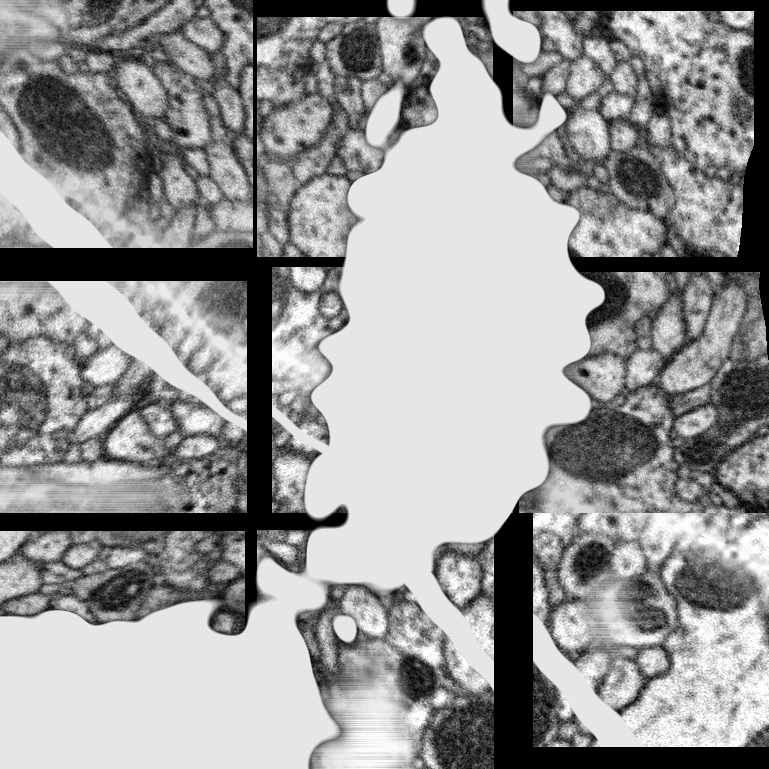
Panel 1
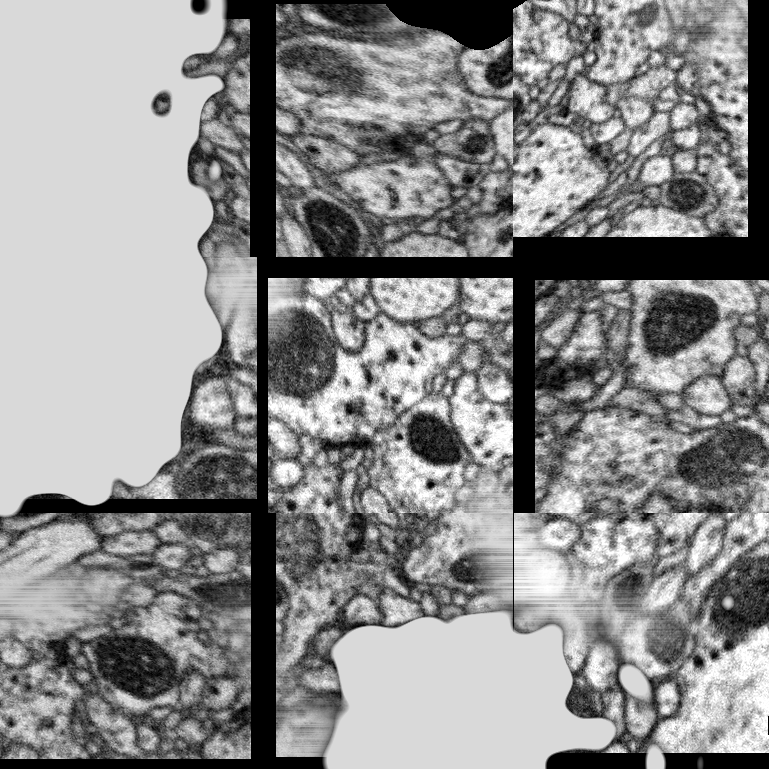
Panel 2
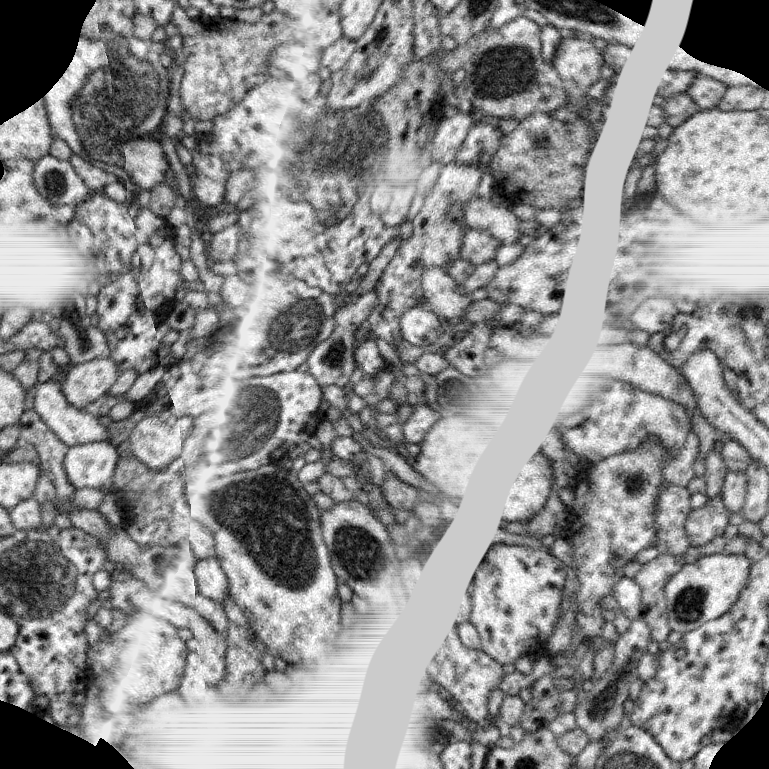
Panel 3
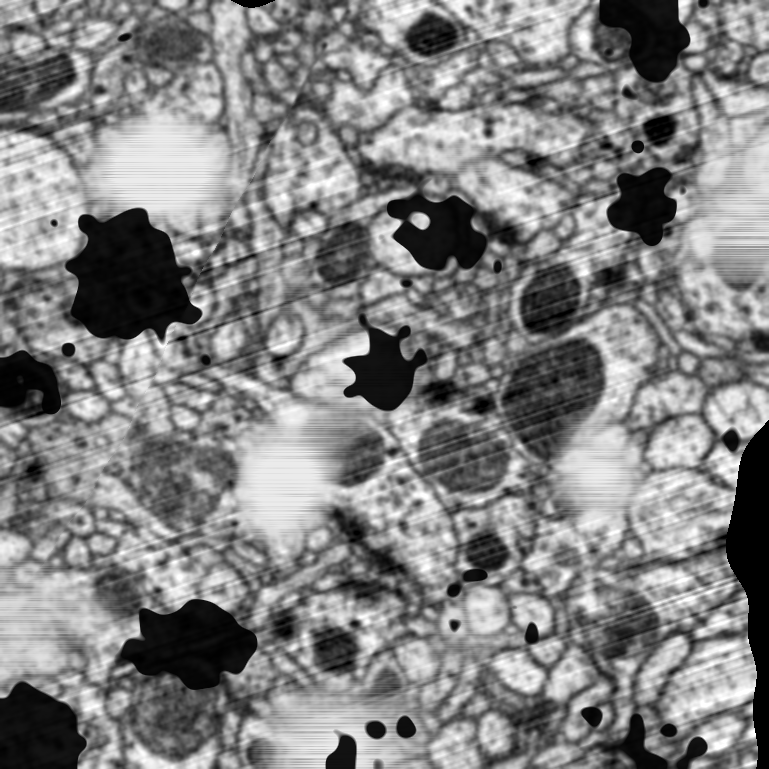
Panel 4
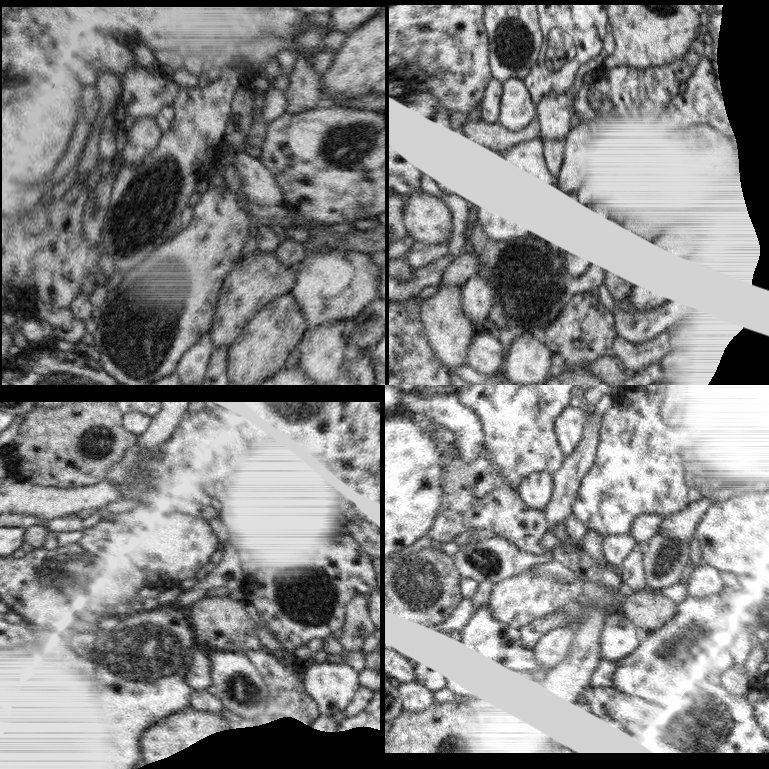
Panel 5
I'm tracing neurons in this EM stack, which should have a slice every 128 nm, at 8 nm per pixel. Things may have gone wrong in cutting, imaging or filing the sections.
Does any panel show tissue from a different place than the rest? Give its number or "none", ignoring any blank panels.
none

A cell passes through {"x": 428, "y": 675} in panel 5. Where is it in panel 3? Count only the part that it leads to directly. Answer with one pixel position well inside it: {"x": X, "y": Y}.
{"x": 434, "y": 237}

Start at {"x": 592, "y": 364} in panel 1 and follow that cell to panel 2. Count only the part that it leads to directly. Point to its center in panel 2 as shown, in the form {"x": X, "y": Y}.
{"x": 706, "y": 396}

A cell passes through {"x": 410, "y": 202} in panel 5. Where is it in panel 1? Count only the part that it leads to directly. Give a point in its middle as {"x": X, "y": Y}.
{"x": 362, "y": 608}

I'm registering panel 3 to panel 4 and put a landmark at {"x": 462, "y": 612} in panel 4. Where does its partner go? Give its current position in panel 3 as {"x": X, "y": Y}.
{"x": 96, "y": 443}

